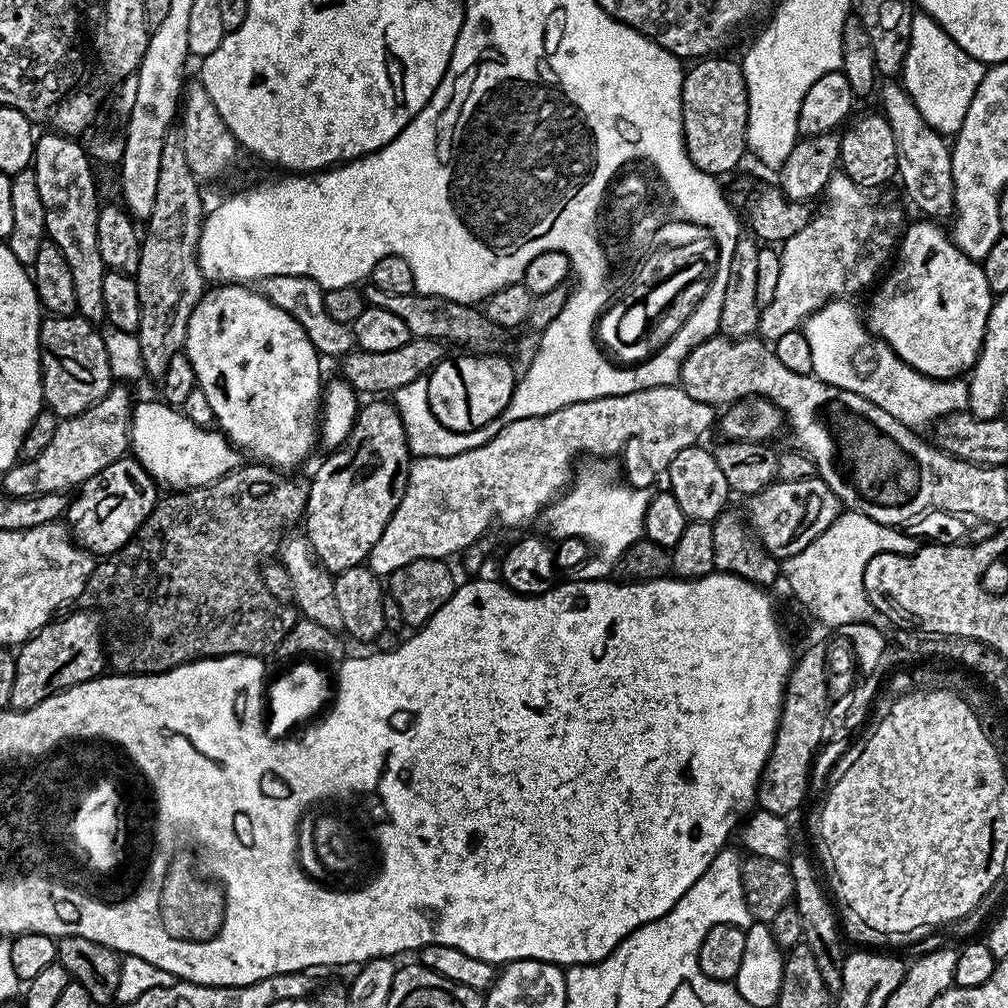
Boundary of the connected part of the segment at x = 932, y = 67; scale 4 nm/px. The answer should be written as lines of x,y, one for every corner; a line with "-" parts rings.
913,15
902,83
914,106
918,106
918,114
922,114
935,132
959,132
985,71
983,62
966,54
966,50
962,50
962,46
958,46
958,42
954,42
954,38
950,38
950,34
946,34
946,30
939,28
929,16

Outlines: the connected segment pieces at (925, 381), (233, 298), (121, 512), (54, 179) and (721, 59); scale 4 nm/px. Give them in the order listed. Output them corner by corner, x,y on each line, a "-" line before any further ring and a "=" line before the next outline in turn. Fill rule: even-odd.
833,298
804,321
802,331
814,358
813,376
830,386
862,394
862,398
882,406
886,414
894,414
898,422
913,430
923,429
923,424
935,425
940,417
967,409
967,379
935,380
923,376
902,362
890,345
866,326
852,303
848,298
=
247,283
212,286
194,306
190,326
186,330
184,351
194,366
198,387
210,401
214,421
235,444
237,449
249,452
253,461
267,464
277,470
296,468
318,444
318,409
322,404
320,363
322,357
310,342
306,330
286,310
278,310
263,292
=
131,454
110,462
110,466
91,476
76,494
76,501
66,508
67,527
80,547
100,558
111,556
132,539
158,503
156,481
=
49,130
36,141
34,171
38,182
38,194
46,210
46,236
62,250
66,266
74,278
74,295
78,298
77,313
100,326
105,323
105,296
102,294
102,278
106,271
102,253
98,250
98,214
102,200
96,197
96,176
92,173
93,161
79,139
=
713,54
700,58
684,73
682,82
682,122
684,123
684,145
688,157
698,170
721,174
732,172
740,164
748,148
748,87
744,81
744,69
739,63
727,60
727,55

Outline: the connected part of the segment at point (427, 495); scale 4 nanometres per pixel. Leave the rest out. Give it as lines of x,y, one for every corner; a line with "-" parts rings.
667,384
666,386
654,386
653,388
638,390
630,394
622,394
621,396
603,396
602,398
594,398
586,402
574,402
570,406
562,406
562,410
554,410
545,416
531,416
530,418
522,418
518,422
504,424
498,430
498,434
494,438
490,438
490,442
486,442
474,450
466,450
462,454
454,454
453,456
417,456
411,461
408,470
408,485
406,486
406,490
394,510
390,522
386,522
386,530
382,530
382,538
378,538
378,542
374,542
374,550
370,550
366,567
368,567
374,575
387,578
392,575
394,570
398,570
418,558
444,560
445,558
449,558
448,556
454,555
455,552
461,551
460,553
463,553
481,539
480,535
482,535
495,520
500,524
505,524
508,528
516,528
519,524
530,523
535,516
537,519
537,517
543,513
544,509
569,487
570,481
574,476
572,463
575,462
576,455
578,455
579,452
589,452
592,458
604,458
600,456
616,456
620,451
624,451
624,472
628,475
628,477
626,477
627,483
634,488
651,489
653,487
652,483
656,480
656,476
663,477
665,473
667,473
674,454
678,454
678,450
682,450
683,448
697,447
697,445
703,441
700,439
707,434
708,427
710,427
711,424
713,427
717,416
717,409
713,407
713,405
707,404
706,402
698,402
698,398
690,398
684,388

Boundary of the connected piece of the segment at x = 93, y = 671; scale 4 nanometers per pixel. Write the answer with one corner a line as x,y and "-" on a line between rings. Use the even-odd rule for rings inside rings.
72,612
69,616
63,616
45,624
19,645
15,653
14,686
8,699
13,709
32,708
70,686
105,675
106,636
102,624
100,628
99,618
88,612

